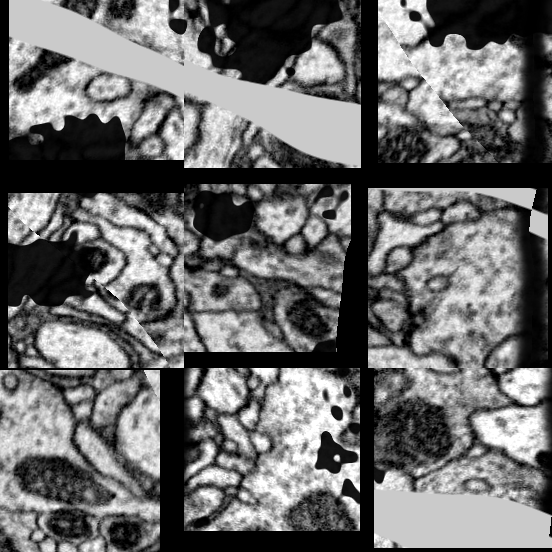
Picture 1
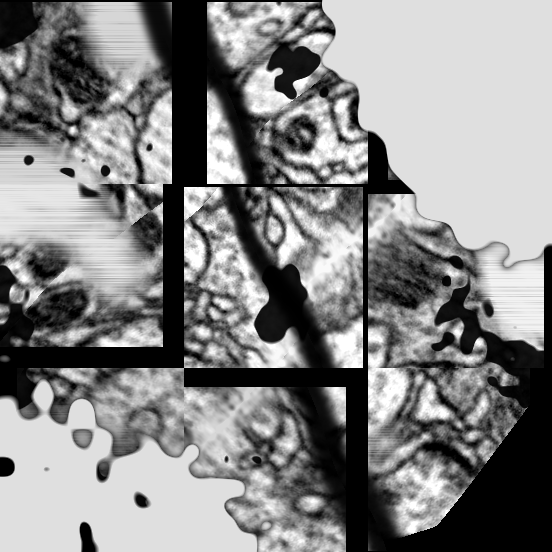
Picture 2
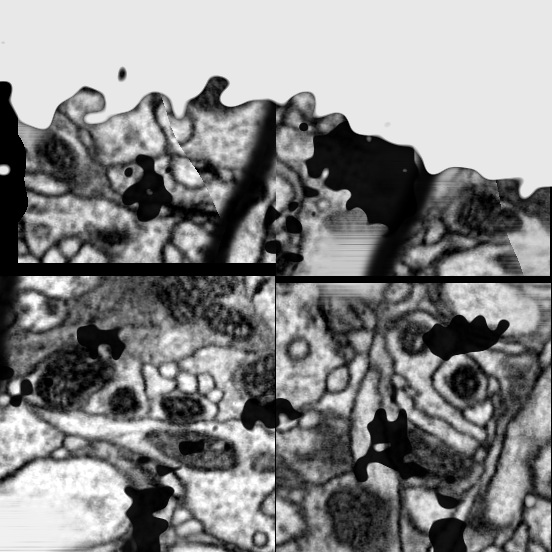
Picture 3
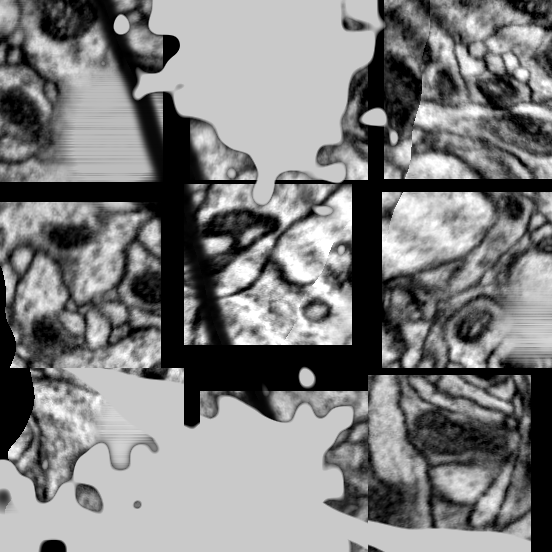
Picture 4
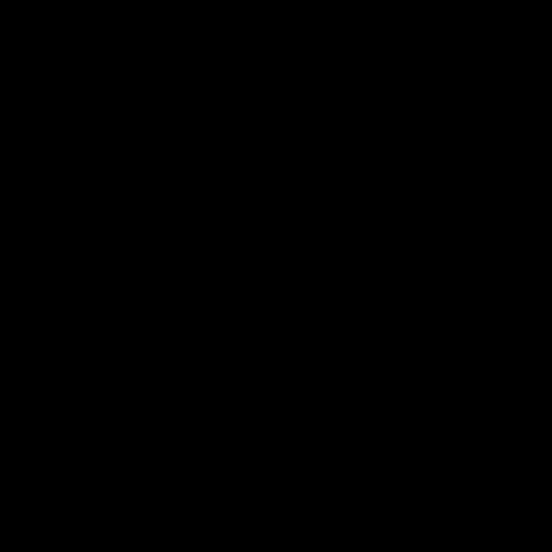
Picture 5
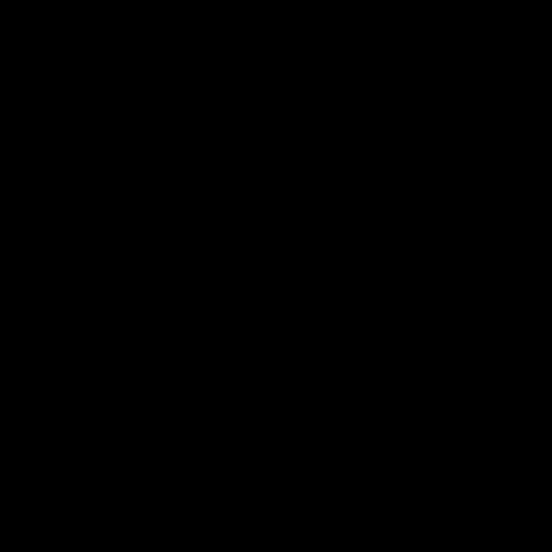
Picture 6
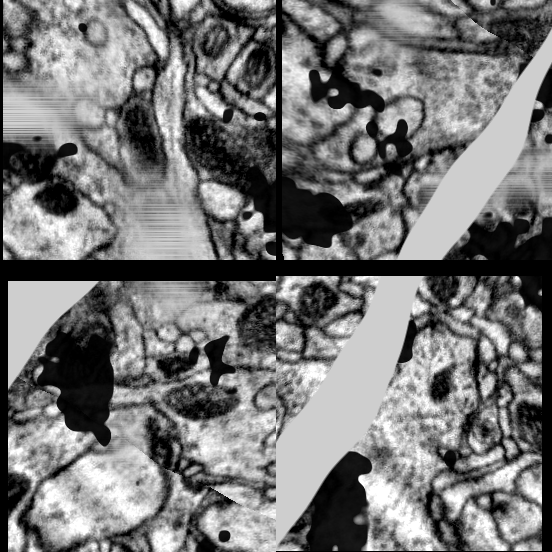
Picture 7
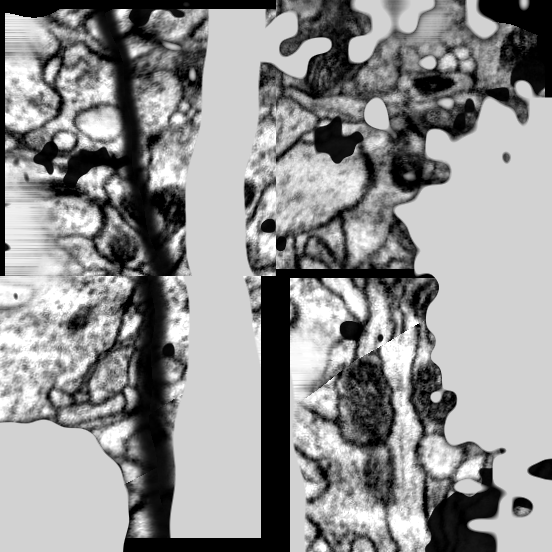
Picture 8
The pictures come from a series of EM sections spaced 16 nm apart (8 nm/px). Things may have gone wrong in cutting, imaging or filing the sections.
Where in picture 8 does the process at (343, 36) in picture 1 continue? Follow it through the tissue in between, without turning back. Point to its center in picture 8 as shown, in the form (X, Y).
(436, 491)

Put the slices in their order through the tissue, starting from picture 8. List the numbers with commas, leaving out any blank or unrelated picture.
8, 7, 4, 3, 2, 1

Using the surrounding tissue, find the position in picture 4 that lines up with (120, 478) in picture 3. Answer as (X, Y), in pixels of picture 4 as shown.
(471, 171)

